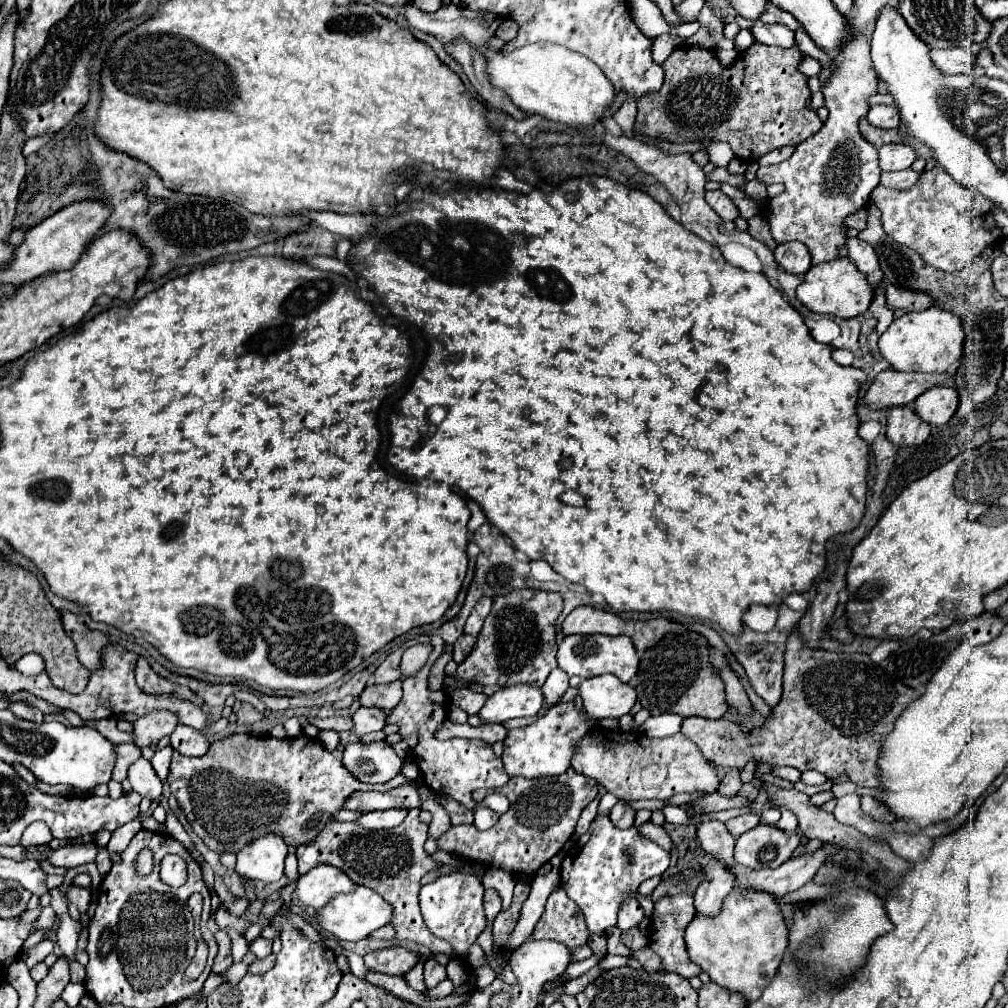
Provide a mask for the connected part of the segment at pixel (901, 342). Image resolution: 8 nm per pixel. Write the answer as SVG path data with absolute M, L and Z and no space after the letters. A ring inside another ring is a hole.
M933 306L921 312L907 312L901 318L895 318L879 338L881 356L895 370L903 372L947 372L947 368L963 356L963 346L965 328L961 328L961 318Z

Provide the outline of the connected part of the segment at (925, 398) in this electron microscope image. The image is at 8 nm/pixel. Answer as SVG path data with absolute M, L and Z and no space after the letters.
M935 386L915 400L915 412L931 426L943 426L951 420L959 406L955 388Z

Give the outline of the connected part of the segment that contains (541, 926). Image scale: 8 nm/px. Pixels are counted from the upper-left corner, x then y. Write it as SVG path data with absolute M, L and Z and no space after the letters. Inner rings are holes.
M563 888L551 892L545 904L545 912L533 930L533 938L557 940L565 944L573 954L577 947L587 944L589 936L579 906L569 900Z

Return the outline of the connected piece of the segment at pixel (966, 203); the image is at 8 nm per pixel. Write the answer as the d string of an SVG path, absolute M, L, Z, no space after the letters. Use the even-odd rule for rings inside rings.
M941 166L921 172L919 182L911 190L891 190L879 184L871 192L871 200L877 202L881 210L881 222L887 236L901 246L913 248L927 264L943 272L961 270L987 246L1001 240L1001 230L993 220L989 200L951 180Z

